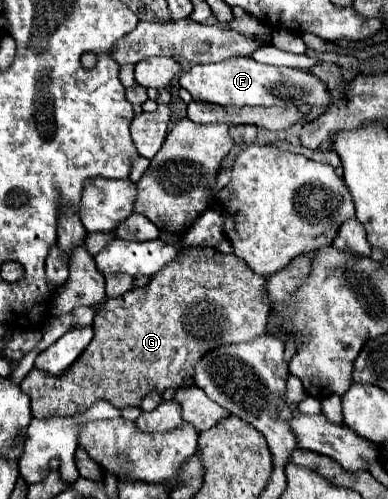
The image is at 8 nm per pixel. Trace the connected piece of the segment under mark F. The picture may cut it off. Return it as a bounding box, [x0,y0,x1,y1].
[180,57,332,107]

